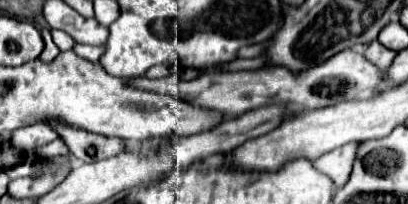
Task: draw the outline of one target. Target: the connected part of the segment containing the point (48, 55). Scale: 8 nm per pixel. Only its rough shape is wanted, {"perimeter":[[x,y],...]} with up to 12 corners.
{"perimeter":[[42,30],[44,52],[42,62],[52,62],[60,50],[52,42],[50,30]]}

